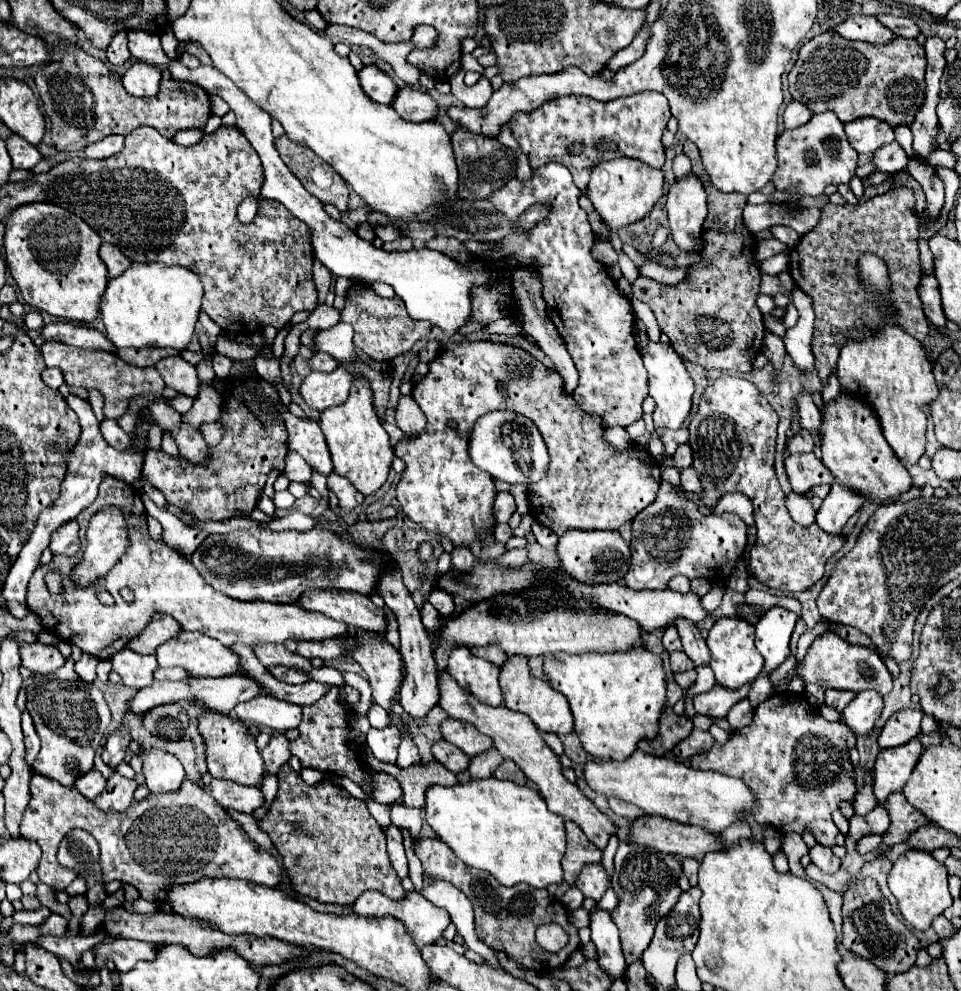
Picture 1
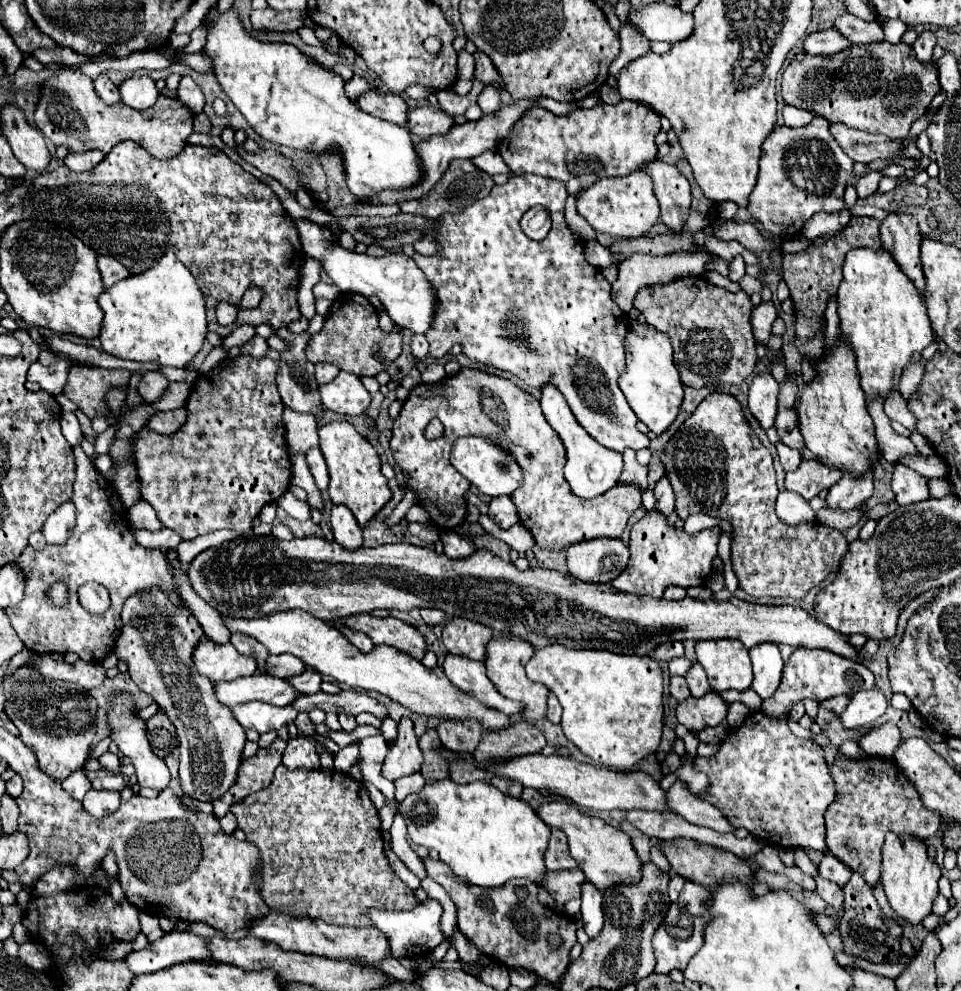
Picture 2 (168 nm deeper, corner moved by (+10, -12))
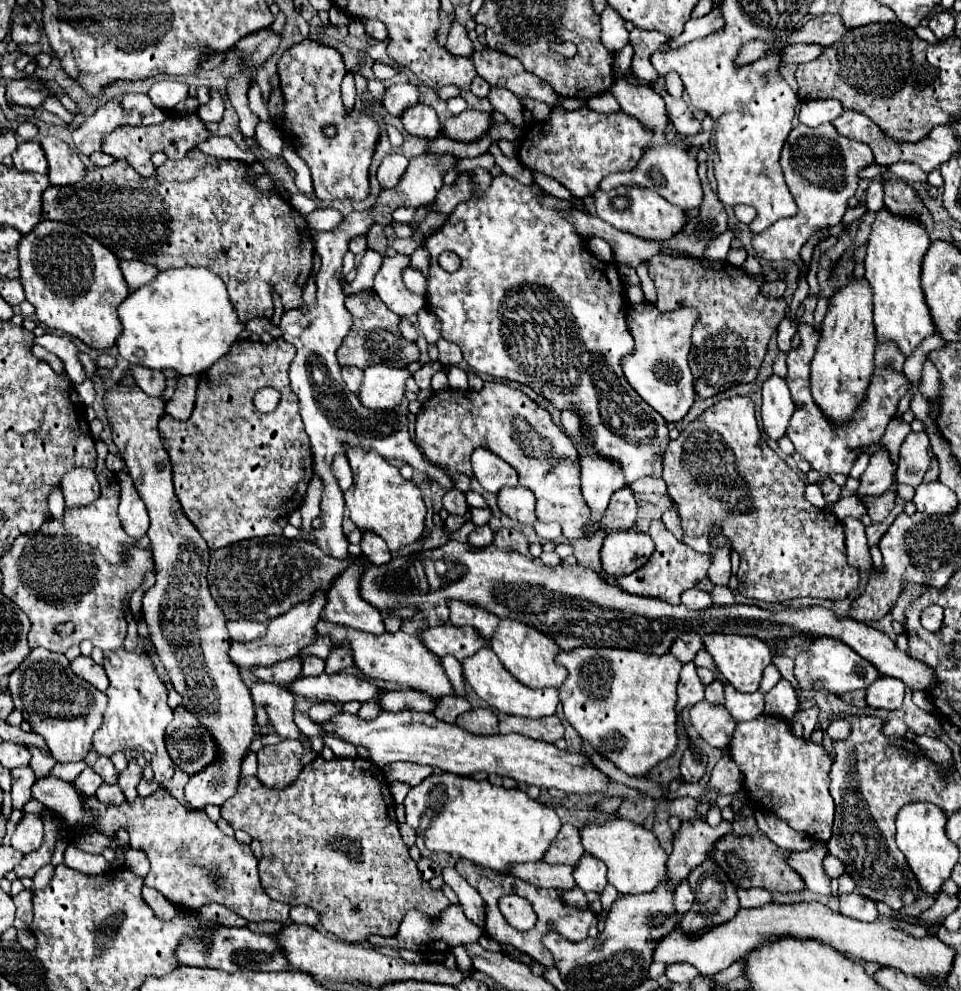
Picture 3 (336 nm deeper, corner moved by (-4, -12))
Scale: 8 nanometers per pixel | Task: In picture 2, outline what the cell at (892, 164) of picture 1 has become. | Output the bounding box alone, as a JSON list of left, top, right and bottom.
[856,172,882,198]

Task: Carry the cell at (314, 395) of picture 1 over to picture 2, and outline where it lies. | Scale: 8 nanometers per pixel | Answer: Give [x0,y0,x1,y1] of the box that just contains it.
[320,372,372,416]

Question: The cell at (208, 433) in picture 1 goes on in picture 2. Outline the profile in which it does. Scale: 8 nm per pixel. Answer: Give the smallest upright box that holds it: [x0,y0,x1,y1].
[148,408,186,434]

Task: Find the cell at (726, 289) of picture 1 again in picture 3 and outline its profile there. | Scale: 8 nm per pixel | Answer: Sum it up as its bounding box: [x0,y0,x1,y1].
[648,254,786,398]

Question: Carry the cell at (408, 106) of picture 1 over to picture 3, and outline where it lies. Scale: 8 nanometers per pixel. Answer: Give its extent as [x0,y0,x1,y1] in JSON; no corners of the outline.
[442,110,490,142]

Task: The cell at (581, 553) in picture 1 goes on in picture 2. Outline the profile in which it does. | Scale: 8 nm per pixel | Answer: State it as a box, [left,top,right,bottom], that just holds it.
[566,538,628,582]

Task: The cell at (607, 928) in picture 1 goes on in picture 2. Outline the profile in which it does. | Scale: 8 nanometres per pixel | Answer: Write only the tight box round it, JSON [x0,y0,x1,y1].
[582,880,604,938]

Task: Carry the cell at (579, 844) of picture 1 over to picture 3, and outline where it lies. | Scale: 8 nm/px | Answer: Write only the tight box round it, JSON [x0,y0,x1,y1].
[544,824,584,864]

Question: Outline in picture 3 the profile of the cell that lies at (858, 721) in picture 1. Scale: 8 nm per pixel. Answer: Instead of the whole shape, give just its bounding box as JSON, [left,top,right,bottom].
[866,676,904,710]

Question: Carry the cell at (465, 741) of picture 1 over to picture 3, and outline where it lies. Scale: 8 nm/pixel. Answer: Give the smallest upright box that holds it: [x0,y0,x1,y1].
[456,708,498,736]

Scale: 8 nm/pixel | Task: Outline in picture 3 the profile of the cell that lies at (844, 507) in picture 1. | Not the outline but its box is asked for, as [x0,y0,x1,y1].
[856,448,894,498]

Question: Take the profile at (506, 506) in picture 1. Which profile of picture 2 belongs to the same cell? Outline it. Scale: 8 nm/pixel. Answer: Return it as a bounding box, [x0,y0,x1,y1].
[488,496,520,528]

